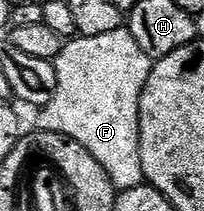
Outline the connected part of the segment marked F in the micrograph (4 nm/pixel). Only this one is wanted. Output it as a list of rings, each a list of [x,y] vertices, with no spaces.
[[[122,27],[113,30],[113,34],[97,34],[97,38],[76,35],[74,38],[68,39],[64,43],[61,54],[53,63],[57,74],[57,90],[51,101],[38,113],[38,127],[44,132],[56,132],[81,142],[81,146],[85,146],[85,150],[89,150],[89,154],[93,154],[93,158],[97,158],[97,162],[101,162],[101,166],[105,166],[105,174],[109,174],[109,178],[114,182],[119,192],[136,188],[137,185],[144,183],[145,177],[141,166],[141,150],[139,149],[139,99],[145,90],[145,82],[149,82],[153,58],[149,54],[145,54],[145,50],[141,50],[141,46],[137,46],[137,38],[133,38],[131,31],[126,27]]]

